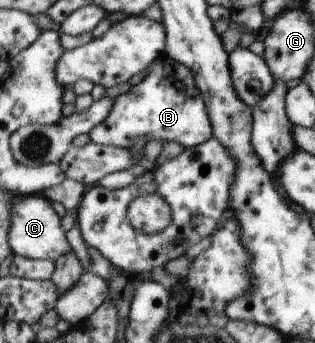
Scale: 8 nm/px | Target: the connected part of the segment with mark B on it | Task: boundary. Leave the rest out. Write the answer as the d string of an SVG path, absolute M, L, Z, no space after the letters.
M167 55L151 65L138 85L115 100L110 115L89 133L94 143L134 148L137 138L147 136L149 140L175 141L186 150L200 147L214 137L211 112L202 90L196 84L195 74Z

